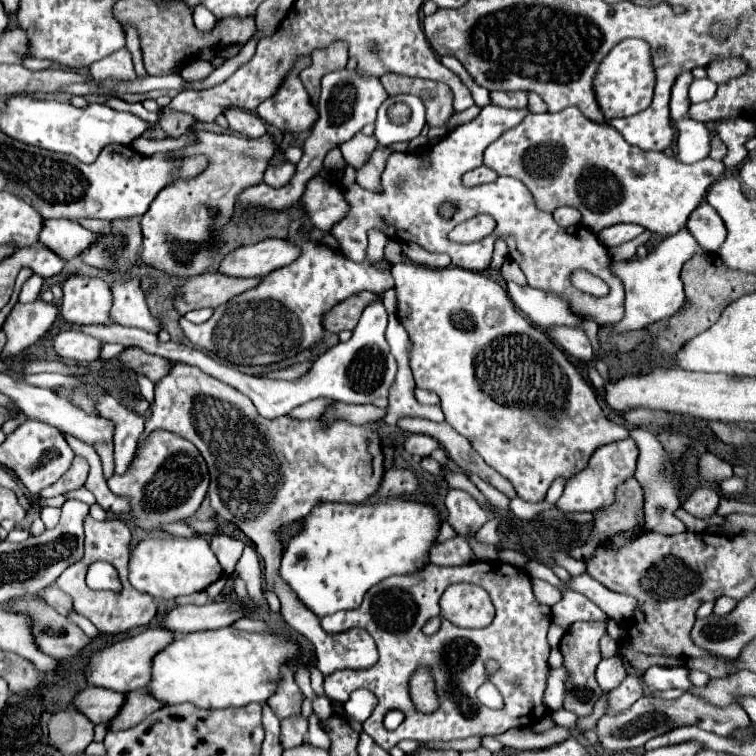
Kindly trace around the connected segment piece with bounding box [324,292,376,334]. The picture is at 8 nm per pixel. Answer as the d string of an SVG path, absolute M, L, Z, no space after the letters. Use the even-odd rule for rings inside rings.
M362 292L358 296L352 296L352 300L340 302L338 306L332 308L332 312L324 316L324 328L336 334L340 334L342 330L354 330L364 308L372 304L372 300L376 300L376 294Z

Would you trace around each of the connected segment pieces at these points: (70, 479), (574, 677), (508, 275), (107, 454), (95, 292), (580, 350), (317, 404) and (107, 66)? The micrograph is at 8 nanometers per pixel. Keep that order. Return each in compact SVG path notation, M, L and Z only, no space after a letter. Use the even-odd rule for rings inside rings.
M76 456L74 462L72 462L72 468L58 482L44 488L40 492L40 497L53 498L68 492L68 490L76 490L86 482L86 476L88 476L88 462L84 458L80 458L80 456Z
M588 620L588 622L574 622L566 634L562 636L560 642L560 650L564 656L564 666L570 670L570 678L566 682L568 690L566 690L566 700L564 700L564 708L578 714L578 716L588 716L592 714L592 706L596 702L596 698L600 696L600 686L594 682L594 670L600 662L600 650L598 650L598 642L600 638L606 634L606 622L596 622L596 620Z
M506 260L506 262L504 262L504 266L500 268L500 272L502 272L502 278L504 278L506 282L526 284L526 278L524 278L524 274L522 274L520 266L518 266L516 262L512 262L512 260Z
M96 444L94 448L102 460L102 468L104 468L104 478L108 480L114 474L114 446L112 444Z
M70 278L62 286L62 316L70 324L116 324L112 322L112 292L98 278Z
M556 328L552 332L548 332L550 338L568 354L572 354L578 360L592 360L594 358L594 348L590 344L590 338L584 334L584 330L576 330L576 328Z
M318 398L318 400L312 400L308 404L298 406L290 416L292 418L318 418L328 404L332 404L332 402L330 400L324 400L324 398Z
M126 48L92 64L92 78L94 80L104 80L108 76L116 76L122 80L134 80L137 77L132 56Z

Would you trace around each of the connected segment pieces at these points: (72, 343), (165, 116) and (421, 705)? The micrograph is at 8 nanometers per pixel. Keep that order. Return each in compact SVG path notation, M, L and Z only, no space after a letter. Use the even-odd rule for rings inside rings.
M64 330L52 340L52 348L58 356L70 358L76 362L94 362L100 358L102 340L88 336L80 330Z
M168 108L160 110L160 128L170 136L170 138L180 138L186 134L188 126L192 126L196 120L188 114L182 114L182 112L172 112Z
M420 666L412 678L410 678L410 698L414 702L414 708L418 712L434 712L440 704L438 692L436 692L436 682L428 666Z

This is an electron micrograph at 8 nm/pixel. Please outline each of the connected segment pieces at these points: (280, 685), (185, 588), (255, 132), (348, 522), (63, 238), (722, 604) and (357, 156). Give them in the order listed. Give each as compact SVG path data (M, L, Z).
M284 664L282 670L280 670L280 680L276 682L276 690L268 698L268 704L274 710L274 714L282 720L282 718L288 718L292 714L298 714L302 700L304 700L304 696L294 682L294 674Z
M160 536L142 540L130 560L130 582L140 592L148 592L150 596L172 600L182 594L194 594L206 590L212 582L222 576L222 566L218 564L214 552L206 536L192 536L192 538L174 538L174 536Z
M224 108L222 114L226 116L230 128L232 128L234 132L242 134L242 136L248 136L248 138L260 138L260 136L264 136L264 132L266 132L266 124L264 124L258 116L246 112L246 110Z
M402 498L378 504L320 504L304 520L304 530L290 538L282 554L278 576L298 596L298 600L318 618L338 610L358 608L366 590L394 574L410 574L428 564L428 548L434 544L440 528L438 510L430 504L410 502Z
M44 220L40 242L56 252L64 262L76 258L96 240L94 232L82 228L74 220Z
M720 596L718 600L716 600L716 606L714 606L714 614L728 614L732 608L736 606L736 600L732 600L730 596Z
M358 132L352 139L340 145L340 150L347 164L359 168L366 163L370 153L378 146L373 136Z

